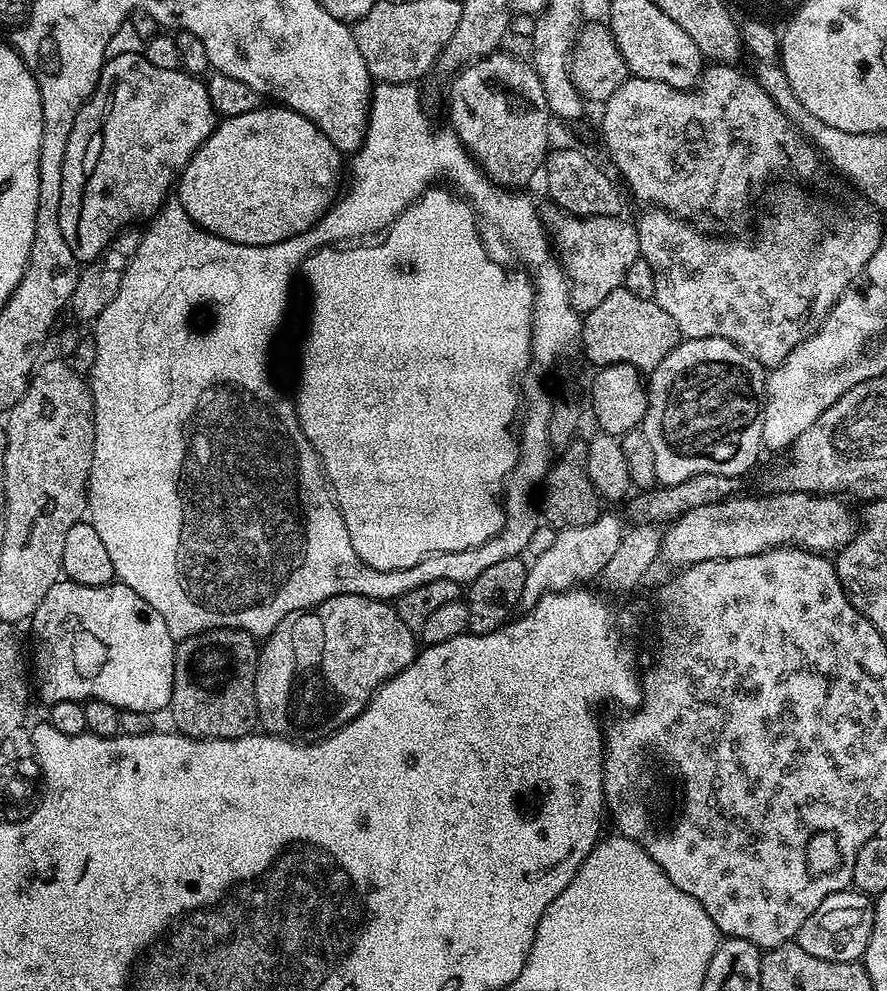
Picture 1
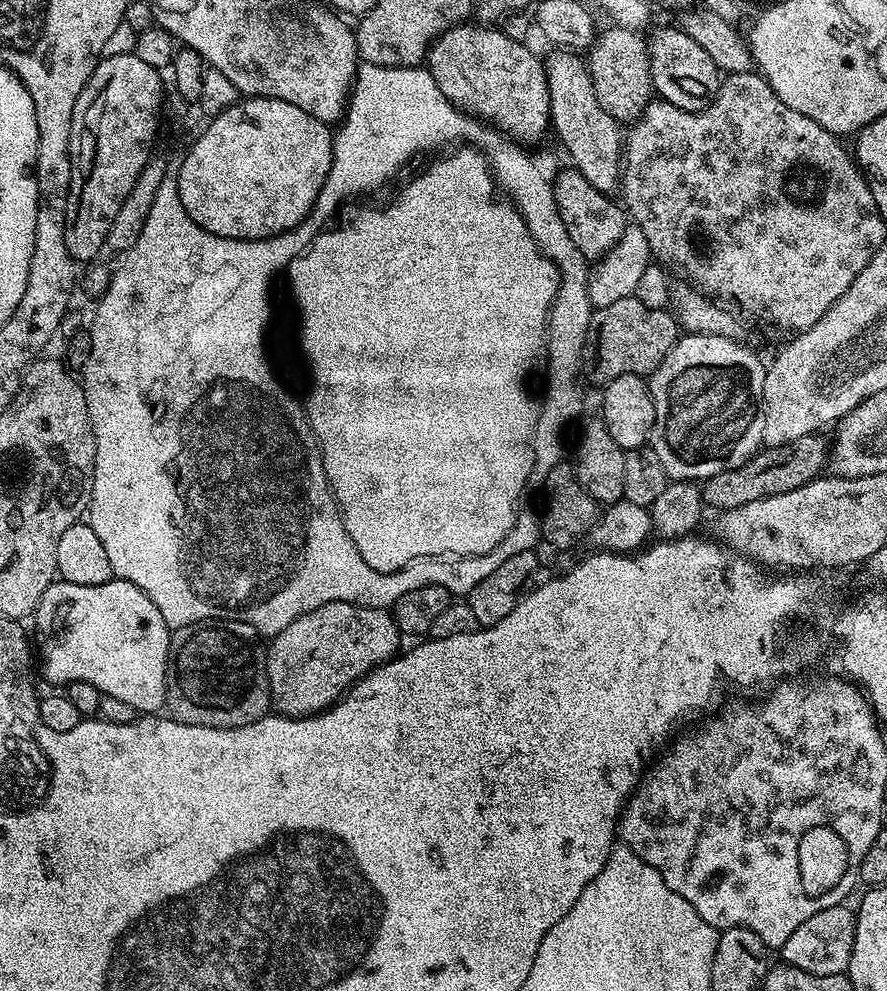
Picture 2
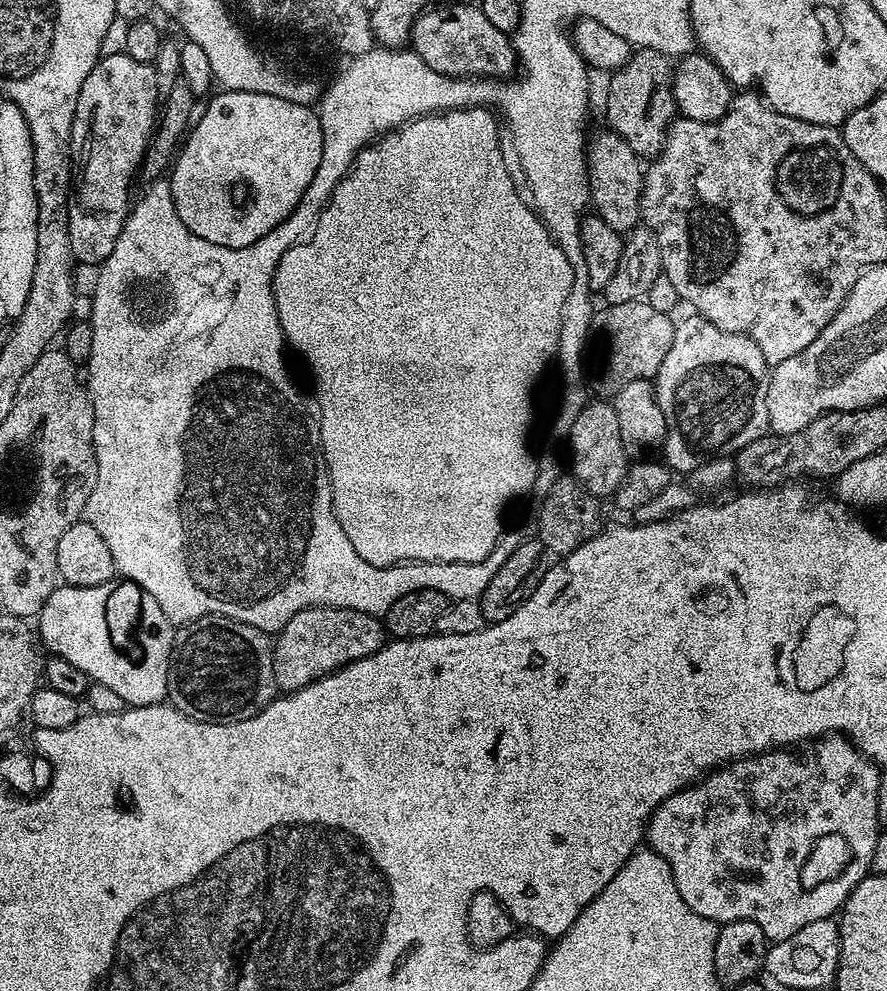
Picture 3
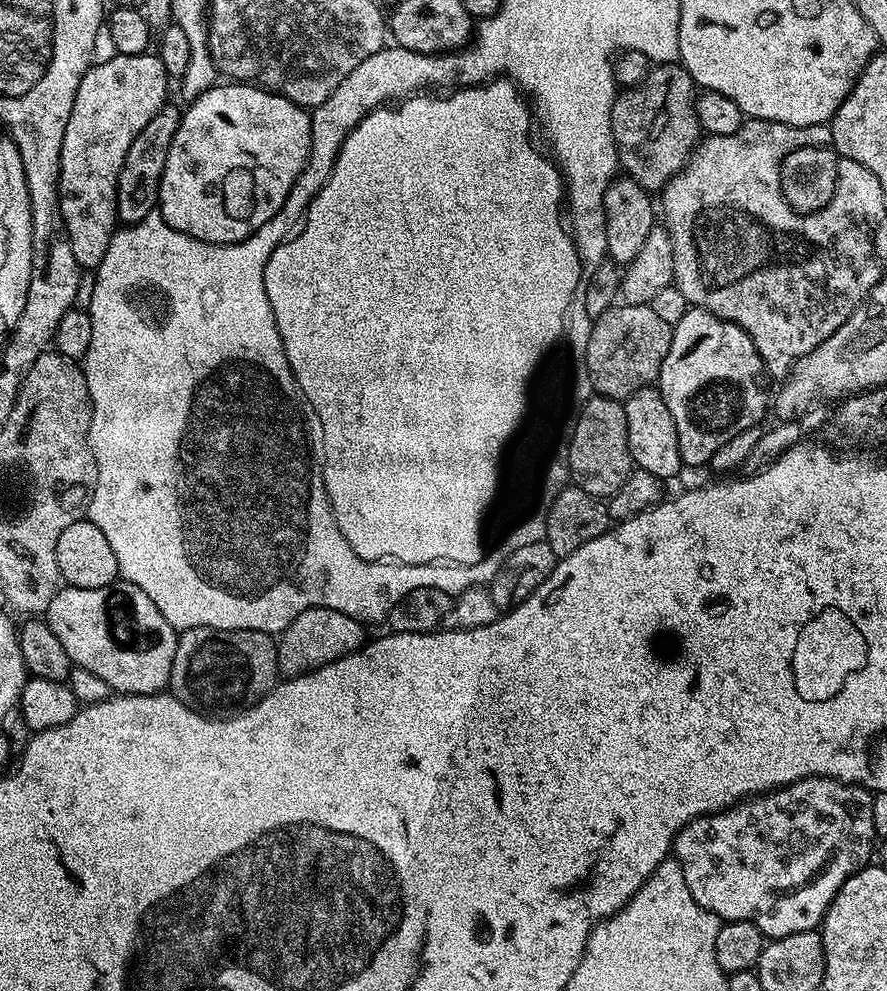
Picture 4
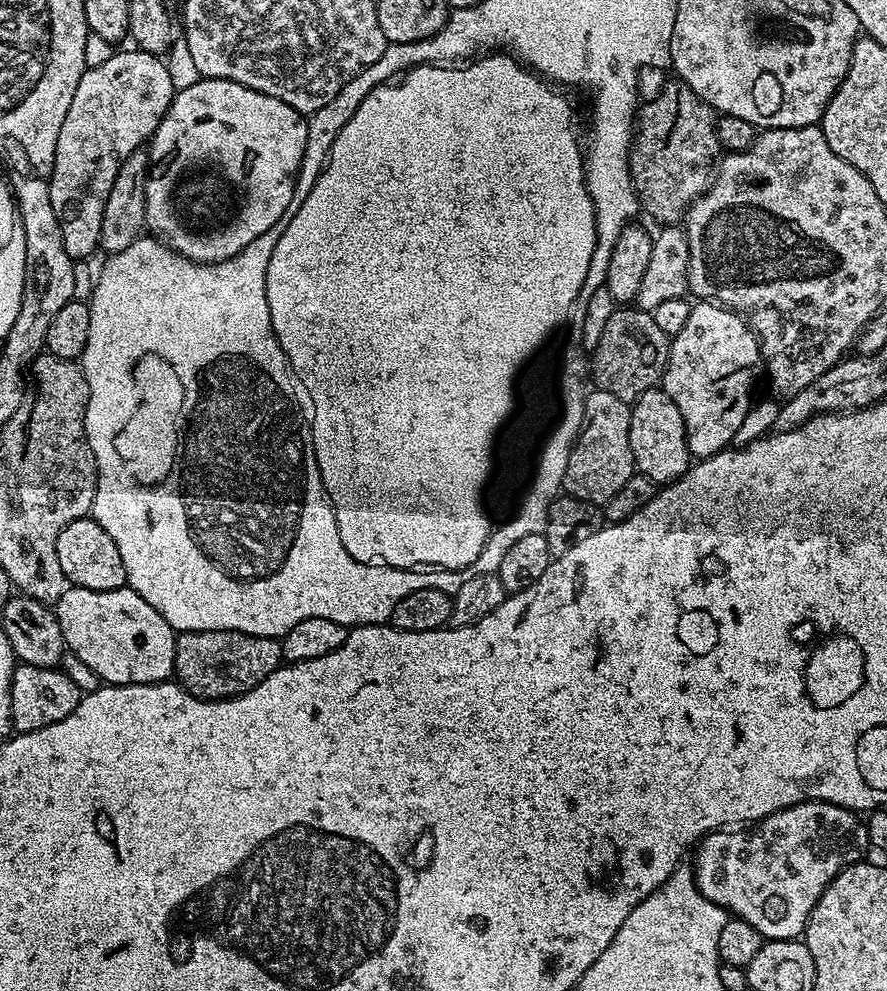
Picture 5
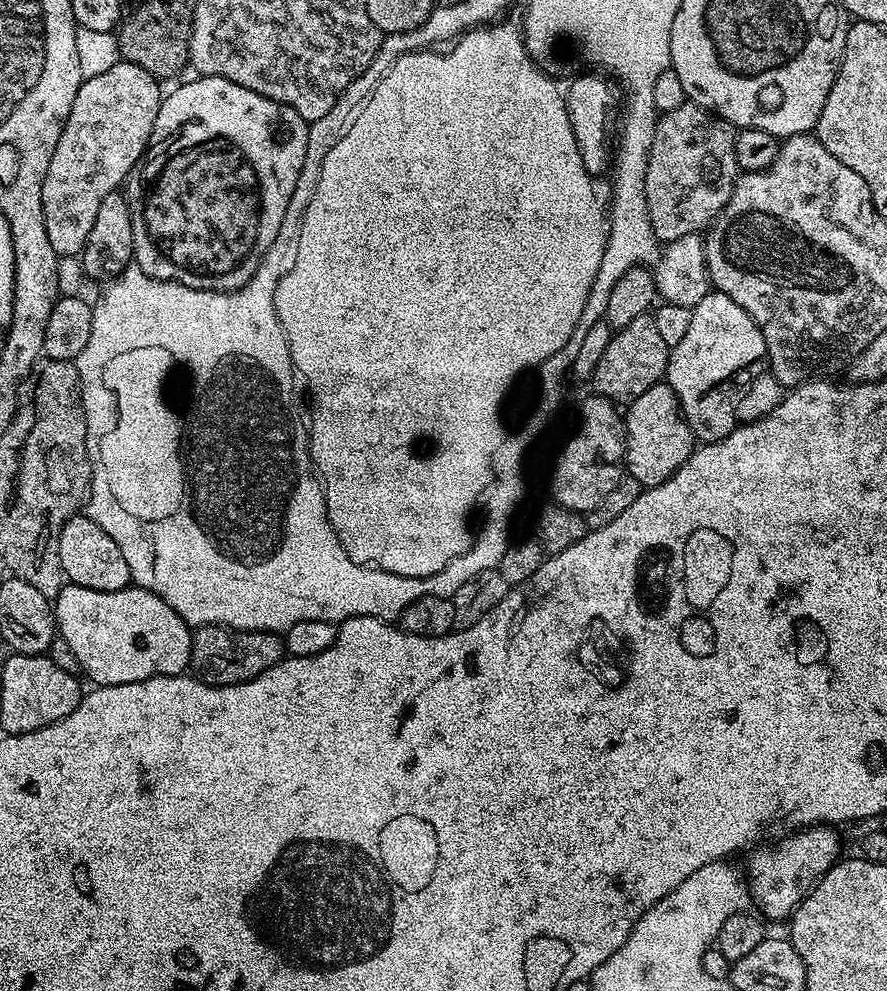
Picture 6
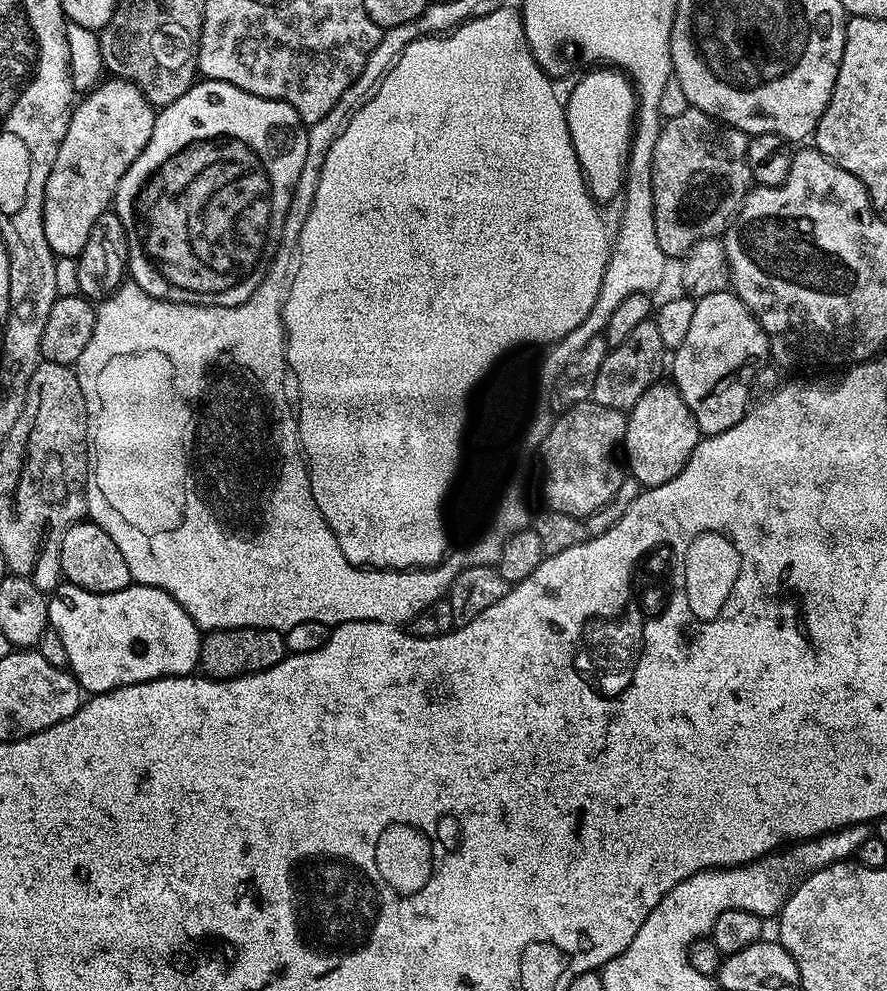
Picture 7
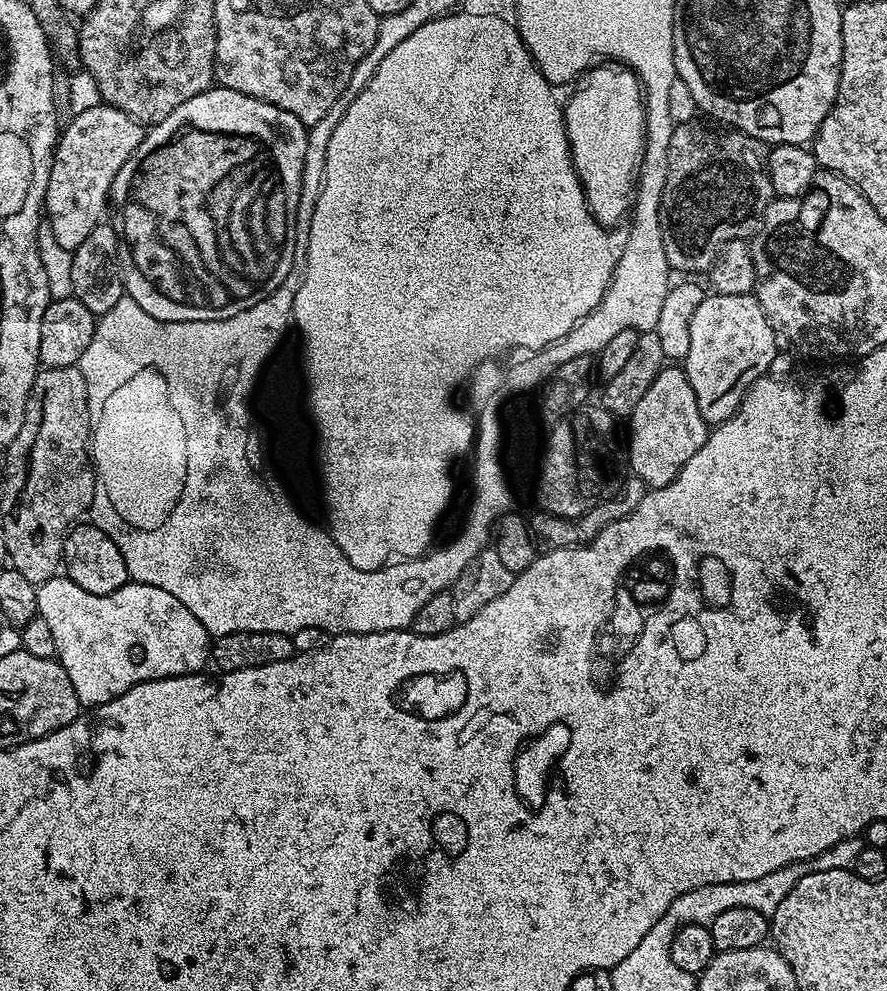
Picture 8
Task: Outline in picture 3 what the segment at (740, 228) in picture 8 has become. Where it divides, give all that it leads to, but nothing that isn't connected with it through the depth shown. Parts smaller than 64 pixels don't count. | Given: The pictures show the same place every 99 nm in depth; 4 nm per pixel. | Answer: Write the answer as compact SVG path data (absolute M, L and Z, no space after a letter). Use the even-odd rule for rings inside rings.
M636 48L629 60L619 69L611 73L612 81L608 84L608 124L611 131L616 132L641 158L655 158L664 149L668 137L668 129L672 121L677 119L678 109L672 93L674 64L669 57L663 56L653 48Z

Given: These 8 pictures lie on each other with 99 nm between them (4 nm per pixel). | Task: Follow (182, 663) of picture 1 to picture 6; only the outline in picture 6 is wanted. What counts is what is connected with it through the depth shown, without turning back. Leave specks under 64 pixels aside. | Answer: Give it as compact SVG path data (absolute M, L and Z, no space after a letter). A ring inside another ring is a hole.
M201 624L192 633L191 671L195 679L213 688L258 678L258 674L270 670L285 656L283 639L274 632L247 632L241 628L224 628L221 624Z

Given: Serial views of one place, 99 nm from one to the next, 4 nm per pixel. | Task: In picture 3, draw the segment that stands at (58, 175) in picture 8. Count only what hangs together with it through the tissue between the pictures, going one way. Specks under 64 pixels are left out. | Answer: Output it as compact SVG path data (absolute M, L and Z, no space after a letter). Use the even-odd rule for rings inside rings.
M123 54L117 56L105 55L94 66L94 70L90 70L90 74L86 78L86 82L82 82L82 94L78 94L78 106L74 114L74 126L72 127L72 174L74 183L70 189L68 198L68 217L70 218L70 250L72 251L72 259L77 265L93 264L99 266L103 264L106 258L110 258L110 250L114 250L114 242L118 242L118 234L122 234L122 226L124 219L128 217L130 211L130 199L128 200L128 187L132 184L132 175L137 175L138 169L141 167L144 159L144 151L148 148L148 139L152 137L152 129L154 121L158 116L158 92L156 96L156 71L153 65L146 62L134 62L134 58Z

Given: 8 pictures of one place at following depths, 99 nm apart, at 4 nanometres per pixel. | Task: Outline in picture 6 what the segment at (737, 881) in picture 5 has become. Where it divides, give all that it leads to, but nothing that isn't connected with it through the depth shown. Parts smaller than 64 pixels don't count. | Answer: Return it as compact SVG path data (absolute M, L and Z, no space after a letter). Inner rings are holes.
M817 824L781 835L775 842L761 843L751 853L752 865L746 868L746 876L750 881L751 903L761 917L769 921L787 921L791 917L808 891L841 859L840 836L836 832L839 831L835 827Z

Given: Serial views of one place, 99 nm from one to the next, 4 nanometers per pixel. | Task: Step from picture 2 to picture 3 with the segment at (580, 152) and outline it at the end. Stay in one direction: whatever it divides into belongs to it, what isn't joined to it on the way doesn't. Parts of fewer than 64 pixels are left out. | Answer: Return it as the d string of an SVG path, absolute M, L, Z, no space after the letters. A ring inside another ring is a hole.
M611 130L589 141L588 194L593 211L614 231L627 234L639 225L641 190L644 188L644 166L641 157L632 151L620 135Z

